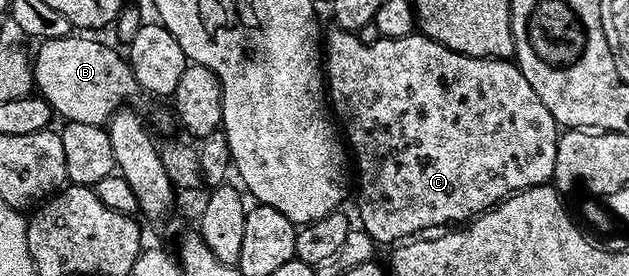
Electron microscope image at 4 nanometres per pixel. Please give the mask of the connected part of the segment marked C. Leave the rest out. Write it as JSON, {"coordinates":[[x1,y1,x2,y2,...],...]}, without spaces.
{"coordinates":[[332,29,332,32,330,32,330,33,329,33,329,35,328,35,328,32,327,32,327,35,326,35,326,42,325,42,325,43,324,43,324,44,323,44,323,47,322,47,322,59,323,59,323,62,324,62,324,63,325,63,325,64,326,64,326,94,327,94,327,96,328,96,328,98,329,98,329,100,330,100,330,107,331,107,331,110,332,110,332,111,333,111,333,112,334,112,334,115,335,115,335,118,336,118,336,119,337,119,337,120,338,120,338,123,339,123,339,126,340,126,340,127,341,127,341,128,342,128,342,131,343,131,343,134,344,134,344,135,345,135,345,136,346,136,346,143,347,143,347,146,348,146,348,147,349,147,349,148,350,148,350,151,351,151,351,154,352,154,352,155,353,155,353,156,354,156,354,167,355,167,355,170,356,170,356,167,357,167,357,169,358,169,358,170,360,170,360,223,359,223,359,226,360,226,360,227,361,227,361,228,362,228,362,230,364,230,364,232,366,232,366,233,367,233,367,234,368,234,368,235,369,235,369,237,371,237,371,238,372,238,372,242,373,242,373,244,376,244,376,245,380,245,380,243,392,243,392,244,391,244,391,245,396,245,396,244,399,244,399,243,400,243,400,242,401,242,401,241,408,241,408,240,411,240,411,239,412,239,412,238,413,238,413,237,416,237,416,236,419,236,419,235,420,235,420,234,421,234,421,233,428,233,428,232,431,232,431,231,428,231,428,230,430,230,430,229,431,229,431,227,440,227,440,228,436,228,436,229,444,229,444,228,447,228,447,227,448,227,448,226,449,226,449,225,464,225,464,224,467,224,467,223,468,223,468,222,469,222,469,221,471,221,471,220,473,220,473,219,475,219,475,218,476,218,476,216,478,216,478,215,482,215,482,214,484,214,484,212,486,212,486,211,491,211,491,210,492,210,492,208,493,208,493,207,495,207,495,206,496,206,496,204,497,204,497,203,499,203,499,202,501,202,501,201,503,201,503,200,505,200,505,199,507,199,507,198,508,198,508,196,510,196,510,195,514,195,514,194,516,194,516,192,517,192,517,191,525,191,525,190,526,190,526,188,528,188,528,187,538,187,538,186,541,186,541,185,544,185,544,184,547,184,547,183,548,183,548,182,549,182,549,180,551,180,551,179,552,179,552,174,553,174,553,173,554,173,554,165,555,165,555,164,556,164,556,140,557,140,557,138,558,138,558,124,557,124,557,121,556,121,556,118,555,118,555,117,553,117,553,115,552,115,552,114,551,114,551,113,550,113,550,109,546,109,546,105,542,105,542,100,540,100,540,98,538,98,538,93,534,93,534,89,530,89,530,81,526,81,526,77,522,77,522,73,521,73,521,72,520,72,520,69,519,69,519,67,517,67,517,66,516,66,516,64,515,64,515,62,512,62,512,61,505,61,505,60,502,60,502,59,475,59,475,58,474,58,474,57,470,57,470,56,469,56,469,55,463,55,463,54,462,54,462,53,458,53,458,52,457,52,457,51,452,51,452,50,450,50,450,48,449,48,449,47,444,47,444,46,442,46,442,45,441,45,441,44,440,44,440,43,436,43,436,42,434,42,434,41,433,41,433,40,432,40,432,39,428,39,428,38,427,38,427,37,425,37,425,35,422,35,422,34,419,34,419,33,413,33,413,34,410,34,410,35,407,35,407,36,406,36,406,37,402,37,402,38,401,38,401,39,386,39,386,38,383,38,383,37,381,37,381,39,379,39,379,40,378,40,378,41,374,41,374,45,362,45,362,41,358,41,358,37,357,37,357,36,356,36,356,34,354,34,354,33,353,33,353,32,350,32,350,31,341,31,341,30,339,30,339,29]]}

